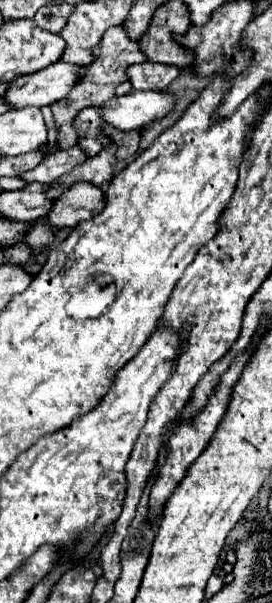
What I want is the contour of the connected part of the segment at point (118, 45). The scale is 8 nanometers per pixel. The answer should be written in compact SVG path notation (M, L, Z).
M120 25L118 27L110 27L104 33L104 37L100 39L100 45L94 49L94 55L96 55L94 63L86 65L84 75L80 77L80 83L70 91L70 95L66 95L64 99L60 99L60 101L56 101L56 103L50 105L52 115L54 115L54 121L56 121L56 131L58 131L56 145L58 145L60 151L62 149L70 149L70 147L76 145L76 131L72 127L72 121L78 115L78 111L82 111L84 107L98 107L98 105L110 101L114 97L114 89L120 83L128 81L128 77L124 75L126 67L144 61L144 55L138 49L138 43L132 43L126 37L126 33L124 33L124 29Z

